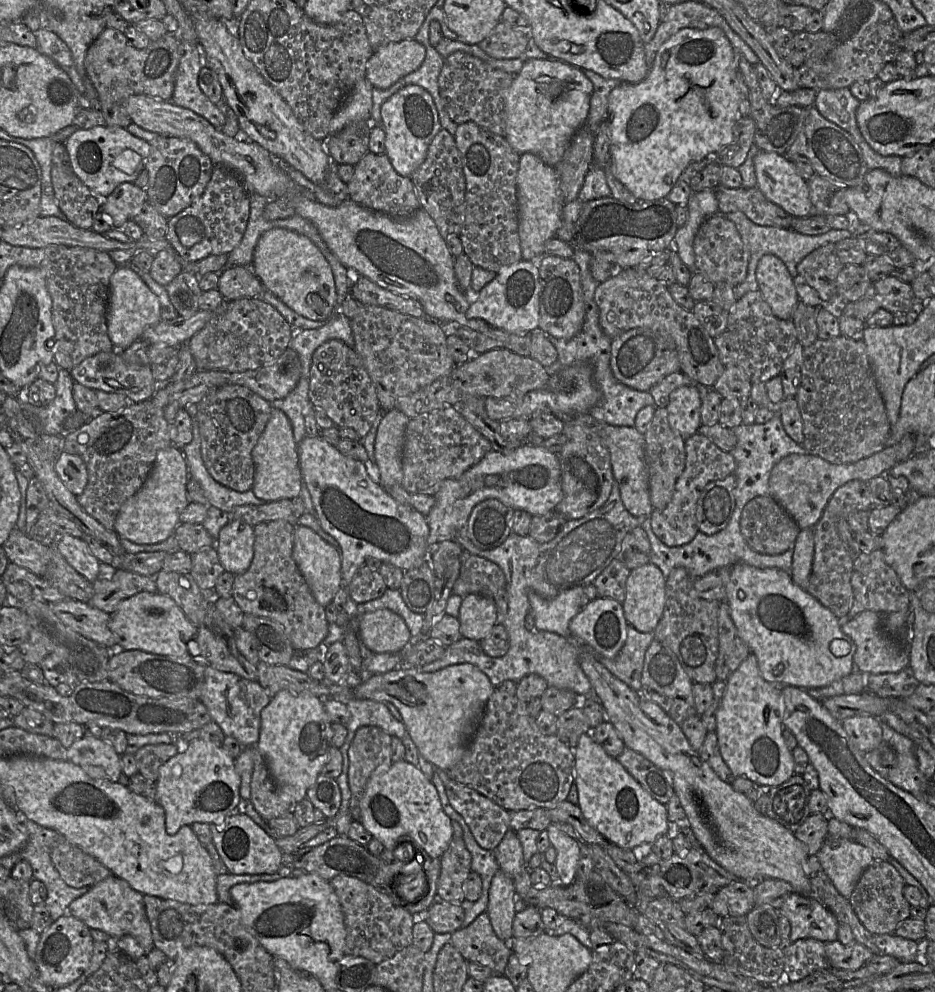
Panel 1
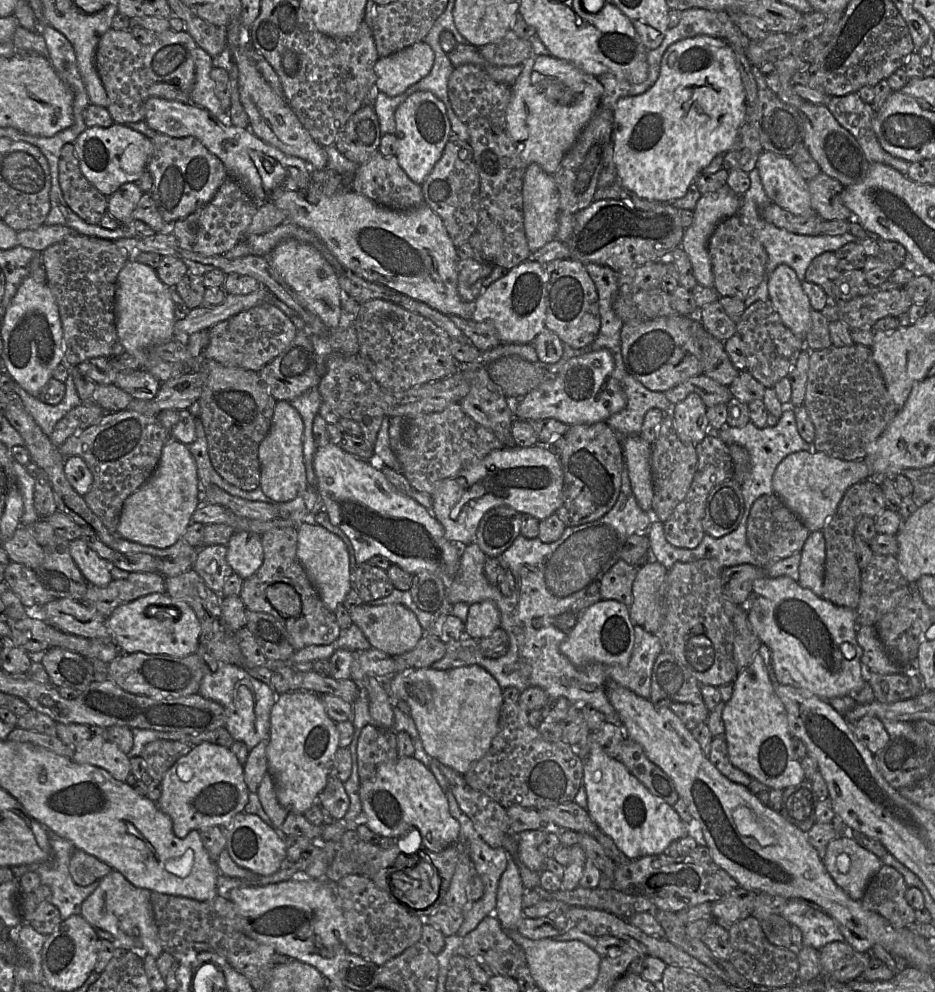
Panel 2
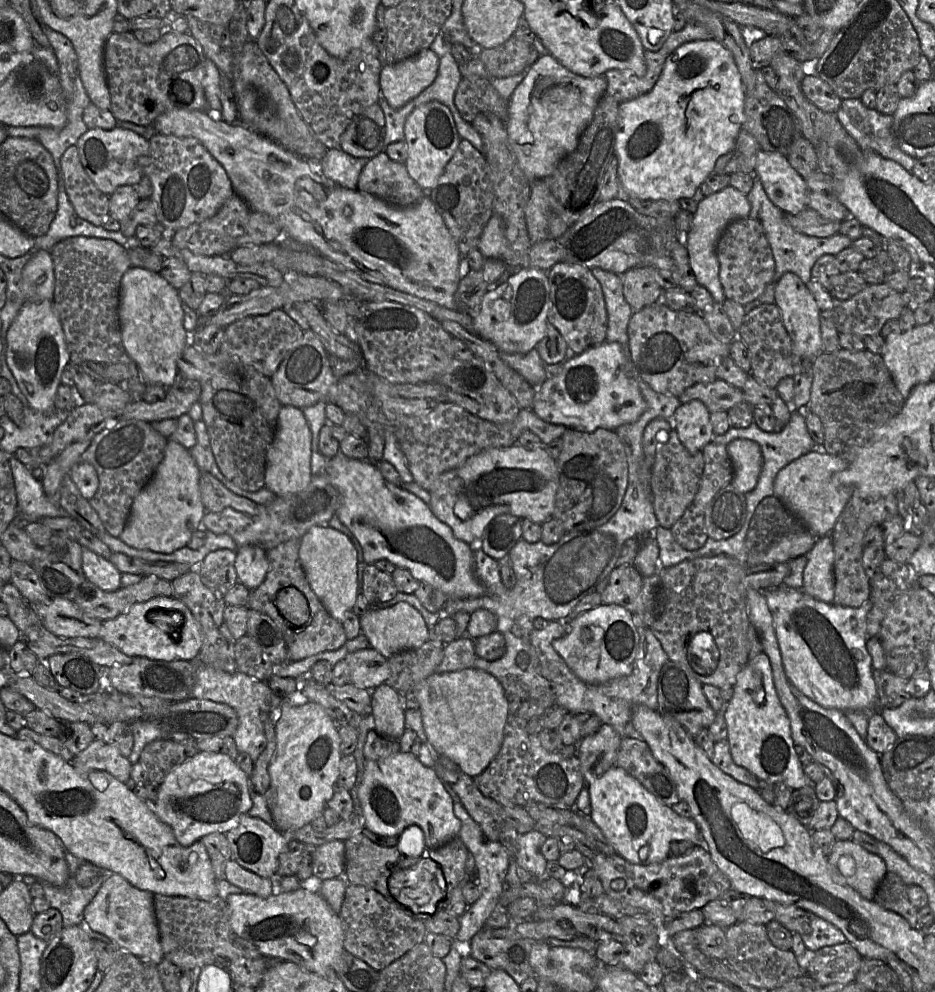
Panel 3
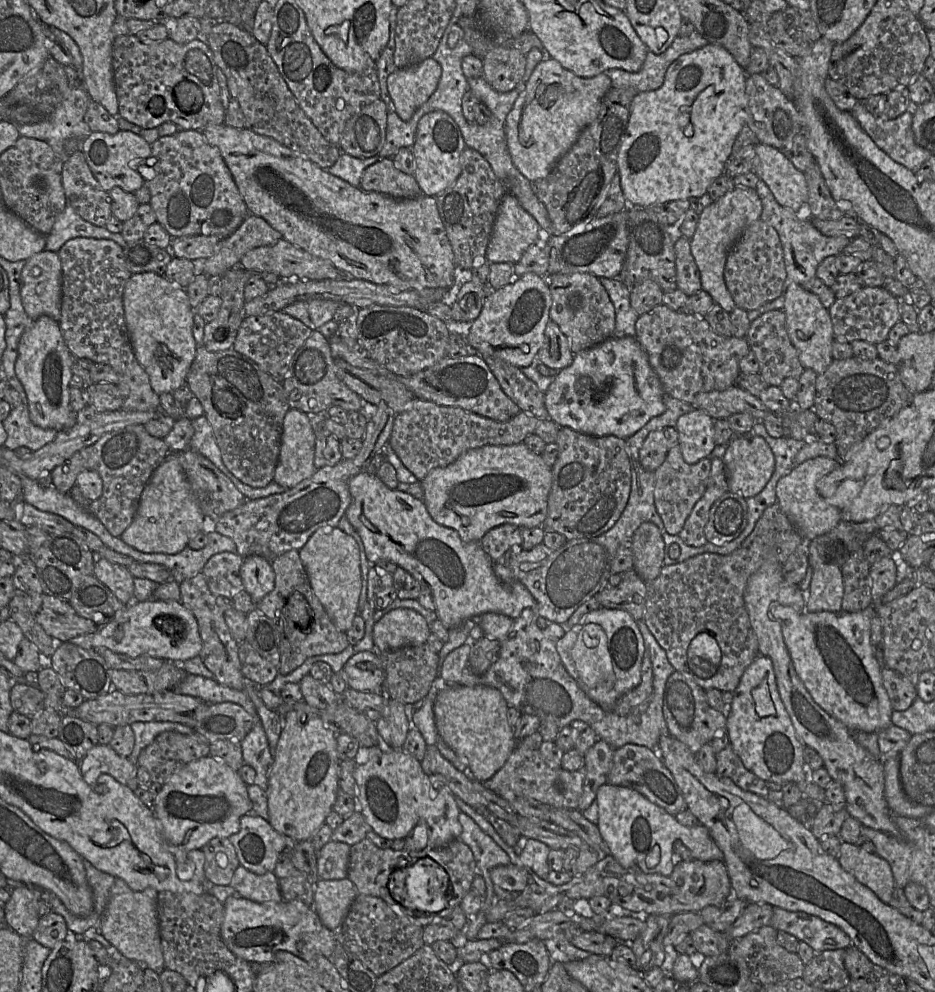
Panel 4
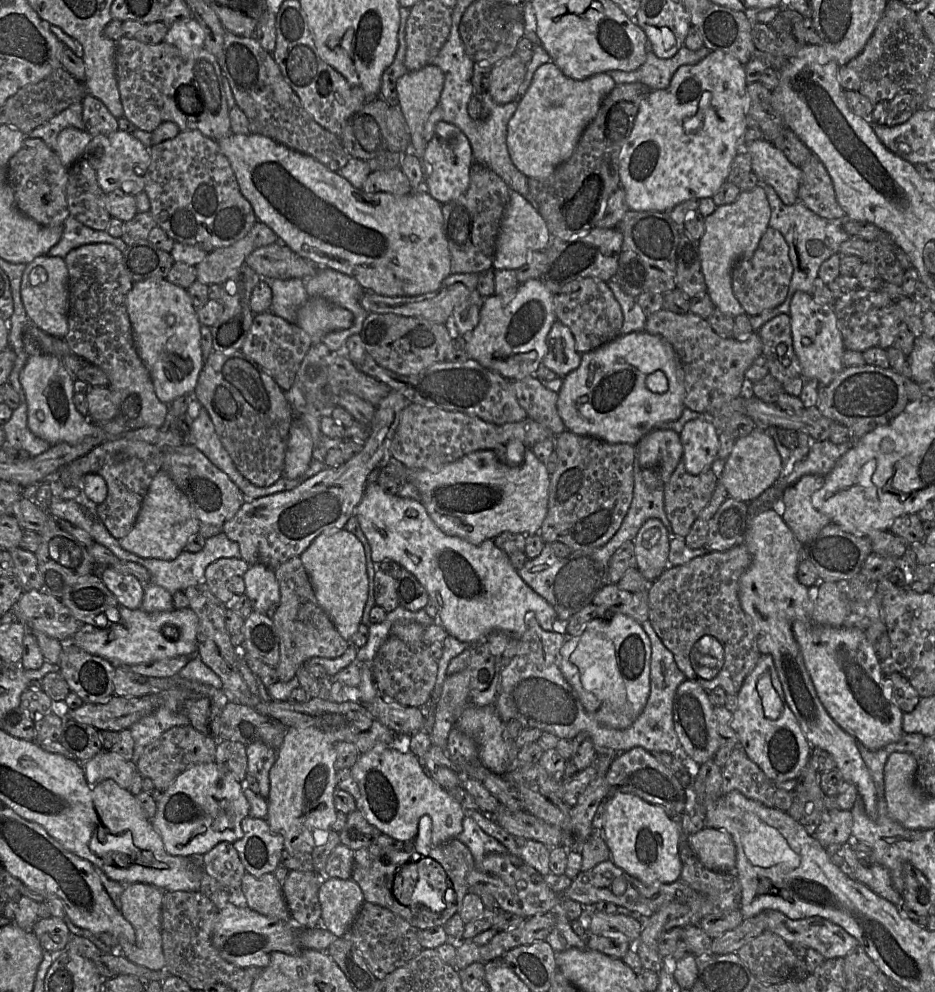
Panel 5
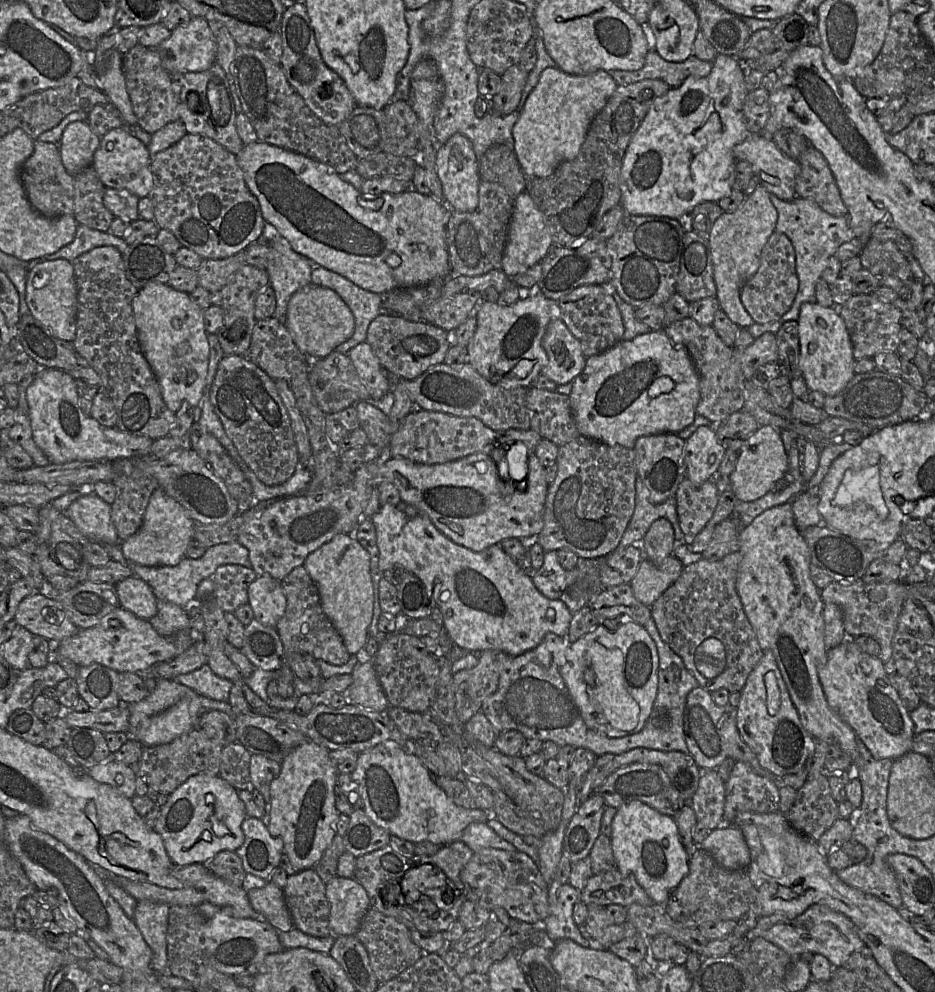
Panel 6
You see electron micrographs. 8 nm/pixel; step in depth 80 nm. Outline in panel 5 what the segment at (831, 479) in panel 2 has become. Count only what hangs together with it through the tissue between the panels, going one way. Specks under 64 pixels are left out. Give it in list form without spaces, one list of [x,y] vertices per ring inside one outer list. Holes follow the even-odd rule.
[[[805,475],[781,494],[780,514],[797,540],[805,545],[831,520],[812,504],[812,496],[824,484],[825,476]]]

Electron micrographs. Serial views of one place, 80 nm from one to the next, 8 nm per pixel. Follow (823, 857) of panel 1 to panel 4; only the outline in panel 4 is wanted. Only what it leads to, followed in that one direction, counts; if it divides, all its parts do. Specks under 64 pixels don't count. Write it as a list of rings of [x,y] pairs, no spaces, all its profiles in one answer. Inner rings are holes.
[[[850,843],[840,844],[837,860],[847,873],[874,892],[883,903],[889,904],[895,881],[886,860]]]

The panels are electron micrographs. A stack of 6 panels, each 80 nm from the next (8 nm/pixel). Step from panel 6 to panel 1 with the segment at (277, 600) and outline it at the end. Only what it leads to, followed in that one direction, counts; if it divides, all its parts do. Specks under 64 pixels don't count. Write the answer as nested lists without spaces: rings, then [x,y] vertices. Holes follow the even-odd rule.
[[[231,518],[220,530],[214,546],[225,571],[234,575],[244,573],[254,555],[254,526]]]

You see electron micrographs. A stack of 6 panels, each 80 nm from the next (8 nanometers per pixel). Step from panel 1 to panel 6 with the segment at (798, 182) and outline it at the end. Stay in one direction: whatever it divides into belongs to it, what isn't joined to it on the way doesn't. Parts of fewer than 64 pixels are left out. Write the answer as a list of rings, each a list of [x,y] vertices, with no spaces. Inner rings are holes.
[[[752,135],[733,149],[737,160],[748,161],[760,184],[769,193],[785,201],[792,201],[796,195],[797,160],[784,155],[776,144],[763,136]]]

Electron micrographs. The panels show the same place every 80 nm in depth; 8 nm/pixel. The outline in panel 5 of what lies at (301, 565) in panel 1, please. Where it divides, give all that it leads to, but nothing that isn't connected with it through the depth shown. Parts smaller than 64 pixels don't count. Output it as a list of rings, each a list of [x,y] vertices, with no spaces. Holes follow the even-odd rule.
[[[345,529],[330,530],[317,536],[300,555],[300,559],[310,578],[318,604],[340,635],[350,642],[362,621],[369,592],[366,556],[362,543]]]

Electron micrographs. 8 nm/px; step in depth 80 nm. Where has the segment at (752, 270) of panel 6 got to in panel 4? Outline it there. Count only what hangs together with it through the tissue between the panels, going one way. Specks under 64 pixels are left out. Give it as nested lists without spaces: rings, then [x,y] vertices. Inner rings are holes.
[[[735,187],[699,214],[696,231],[690,239],[691,253],[700,272],[702,289],[728,313],[736,308],[736,304],[724,280],[727,254],[743,230],[752,222],[760,220],[761,212],[762,203],[755,188]]]

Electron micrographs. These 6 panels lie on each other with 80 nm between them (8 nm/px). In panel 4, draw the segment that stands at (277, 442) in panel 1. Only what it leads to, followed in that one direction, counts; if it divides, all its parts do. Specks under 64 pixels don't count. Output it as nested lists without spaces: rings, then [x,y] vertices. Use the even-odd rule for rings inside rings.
[[[290,409],[283,421],[281,447],[273,482],[292,489],[300,482],[309,479],[316,471],[314,466],[315,437],[307,414]]]

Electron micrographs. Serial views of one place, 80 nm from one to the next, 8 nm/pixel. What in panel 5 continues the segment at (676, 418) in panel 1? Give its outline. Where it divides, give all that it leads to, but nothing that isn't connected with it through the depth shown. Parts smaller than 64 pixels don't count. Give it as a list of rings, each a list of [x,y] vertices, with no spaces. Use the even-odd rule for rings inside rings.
[[[703,419],[688,421],[680,433],[683,461],[689,474],[699,475],[718,458],[719,432]]]

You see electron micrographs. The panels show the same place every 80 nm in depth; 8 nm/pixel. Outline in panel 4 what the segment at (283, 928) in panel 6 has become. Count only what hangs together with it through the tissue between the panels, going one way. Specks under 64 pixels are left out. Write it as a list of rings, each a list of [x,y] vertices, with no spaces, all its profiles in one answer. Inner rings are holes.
[[[240,865],[233,874],[230,886],[241,897],[257,903],[283,901],[279,879],[273,872],[257,875]]]

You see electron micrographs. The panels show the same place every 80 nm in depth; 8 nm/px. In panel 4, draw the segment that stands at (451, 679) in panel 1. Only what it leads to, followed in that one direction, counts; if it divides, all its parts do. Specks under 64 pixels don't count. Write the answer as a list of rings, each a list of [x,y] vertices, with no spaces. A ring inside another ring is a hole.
[[[446,685],[438,693],[434,714],[439,738],[467,765],[473,780],[485,782],[490,779],[514,751],[517,740],[507,712],[506,700],[498,689],[491,686]]]

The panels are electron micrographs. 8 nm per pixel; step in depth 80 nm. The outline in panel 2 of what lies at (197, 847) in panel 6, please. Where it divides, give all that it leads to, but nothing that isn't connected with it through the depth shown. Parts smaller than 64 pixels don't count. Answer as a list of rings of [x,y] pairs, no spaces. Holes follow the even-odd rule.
[[[203,742],[192,747],[191,751],[181,757],[164,775],[161,781],[161,796],[157,806],[172,821],[172,830],[177,838],[185,838],[191,831],[207,827],[225,827],[238,813],[244,812],[249,801],[250,791],[244,779],[243,765],[229,748]]]

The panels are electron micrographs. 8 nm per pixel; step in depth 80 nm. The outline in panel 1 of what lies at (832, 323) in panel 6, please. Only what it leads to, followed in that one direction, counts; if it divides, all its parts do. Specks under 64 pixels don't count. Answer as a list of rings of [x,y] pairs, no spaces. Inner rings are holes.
[[[772,254],[762,256],[755,270],[758,291],[769,304],[773,314],[783,320],[791,320],[799,298],[793,277],[778,257]]]

